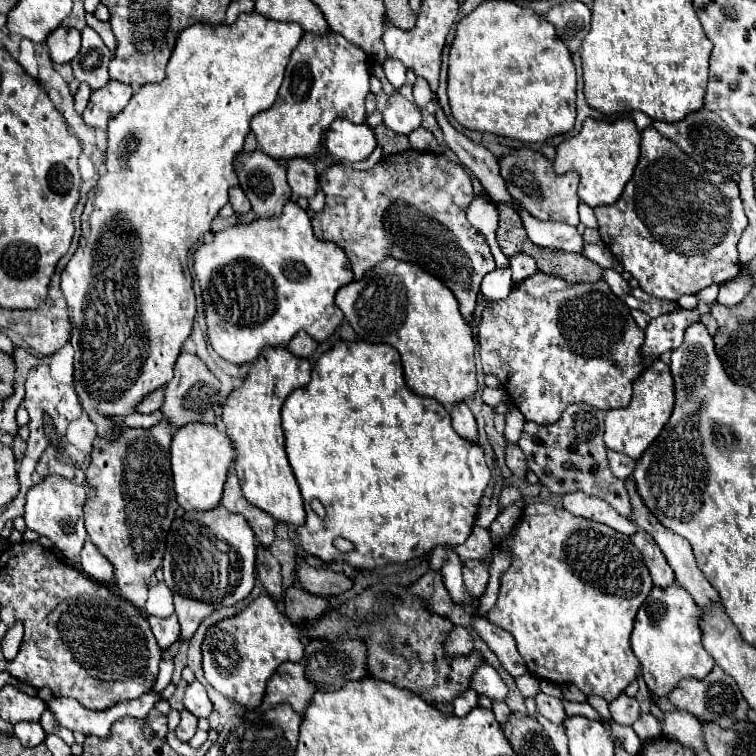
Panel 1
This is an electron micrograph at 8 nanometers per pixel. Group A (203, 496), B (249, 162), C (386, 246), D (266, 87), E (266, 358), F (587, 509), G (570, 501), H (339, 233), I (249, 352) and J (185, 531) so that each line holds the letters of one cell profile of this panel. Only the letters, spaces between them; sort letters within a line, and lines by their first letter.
A
B
C H
D
E
F G
I
J

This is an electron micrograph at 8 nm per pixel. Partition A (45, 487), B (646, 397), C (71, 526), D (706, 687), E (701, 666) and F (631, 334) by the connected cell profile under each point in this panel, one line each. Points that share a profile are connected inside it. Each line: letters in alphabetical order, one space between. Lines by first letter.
A C
B
D
E
F

